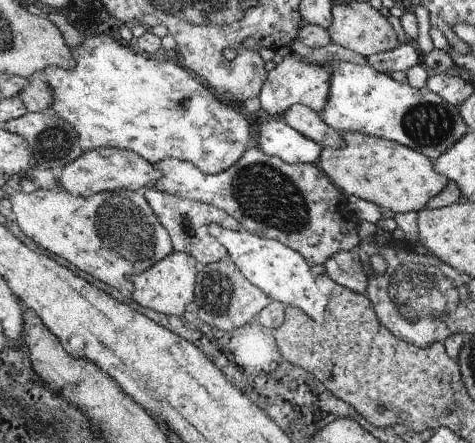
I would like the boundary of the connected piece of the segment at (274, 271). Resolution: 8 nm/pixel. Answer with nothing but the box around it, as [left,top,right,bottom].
[209,222,329,323]

